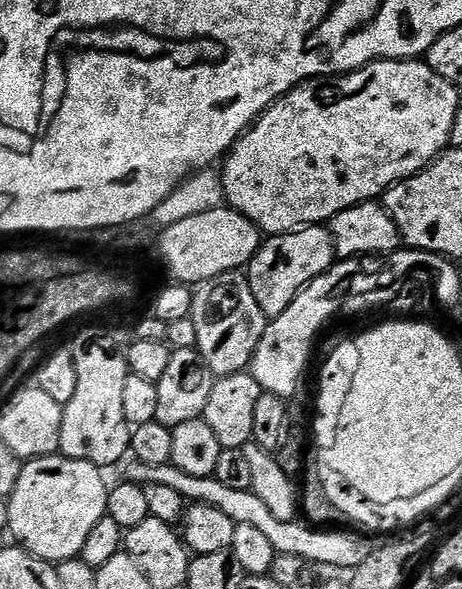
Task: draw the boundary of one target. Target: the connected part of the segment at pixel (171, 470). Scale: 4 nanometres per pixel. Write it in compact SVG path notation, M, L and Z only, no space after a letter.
M137 461L130 463L125 474L126 481L138 482L152 486L153 484L165 484L168 488L181 492L181 496L191 504L202 504L209 508L217 508L217 512L225 512L229 520L233 520L236 526L249 524L252 528L258 528L265 537L273 544L276 554L285 556L301 556L307 562L314 564L316 567L336 566L339 570L353 572L377 549L376 543L371 543L366 538L368 535L354 534L351 530L335 530L339 528L316 528L306 521L296 520L277 520L269 508L265 508L265 503L252 491L237 492L227 485L221 484L221 480L205 476L188 476L186 472L181 472L181 468L176 466L162 466L153 468L149 464L141 464Z

